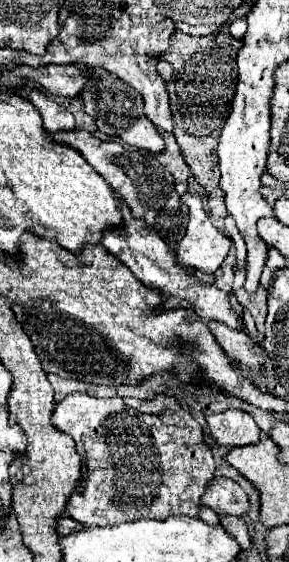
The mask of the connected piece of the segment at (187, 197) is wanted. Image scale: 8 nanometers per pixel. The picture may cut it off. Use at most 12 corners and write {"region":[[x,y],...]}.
{"region":[[201,199],[189,207],[177,259],[189,269],[215,273],[231,241],[205,215]]}

